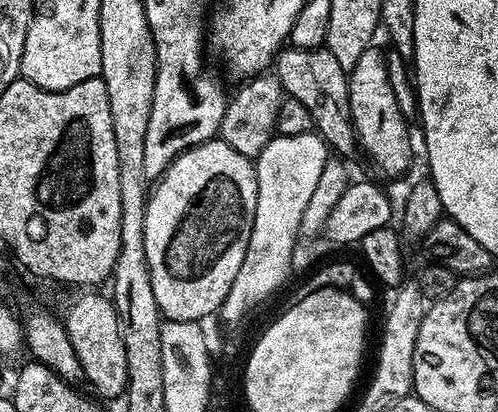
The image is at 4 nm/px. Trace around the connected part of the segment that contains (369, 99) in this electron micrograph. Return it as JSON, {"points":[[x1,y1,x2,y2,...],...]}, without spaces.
{"points":[[372,46,361,54,357,66,349,70,349,110,355,127,355,139,358,147,363,148,375,159,375,164,387,176,402,177,411,168,411,132,409,121,403,117,393,98,393,86,389,86,389,70,386,55]]}

